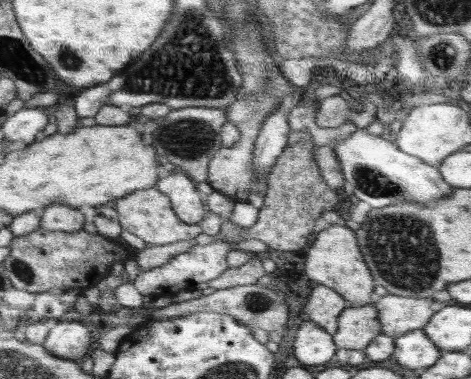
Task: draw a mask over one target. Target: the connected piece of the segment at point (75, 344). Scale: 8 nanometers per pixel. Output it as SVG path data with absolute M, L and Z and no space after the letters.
M58 320L46 336L43 347L52 355L75 360L88 353L95 338L93 331L82 322Z

